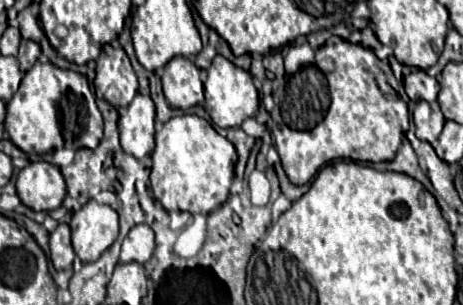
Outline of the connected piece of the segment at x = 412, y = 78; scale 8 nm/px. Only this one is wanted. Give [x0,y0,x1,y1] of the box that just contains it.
[404,68,439,106]

